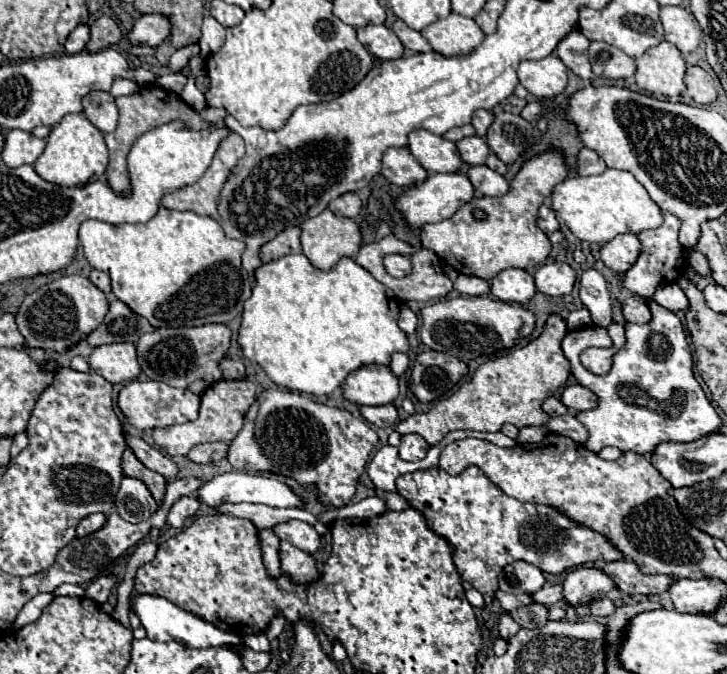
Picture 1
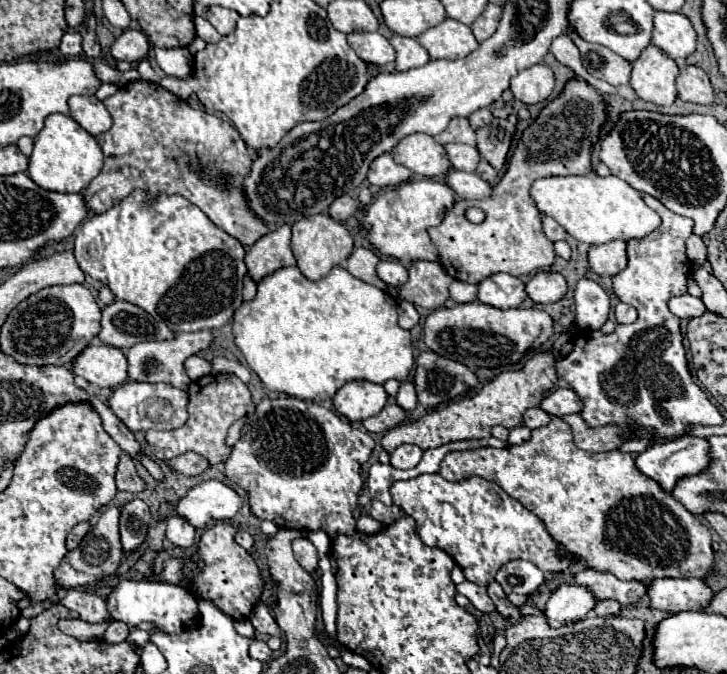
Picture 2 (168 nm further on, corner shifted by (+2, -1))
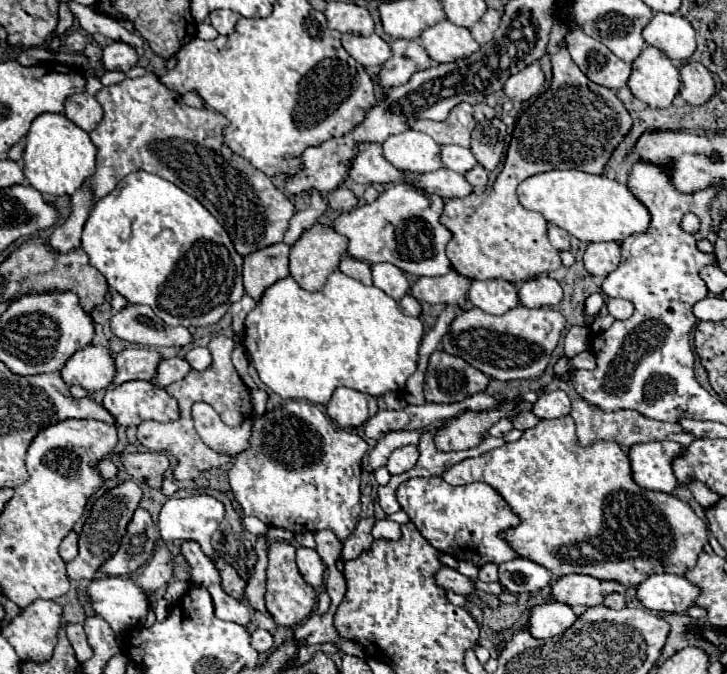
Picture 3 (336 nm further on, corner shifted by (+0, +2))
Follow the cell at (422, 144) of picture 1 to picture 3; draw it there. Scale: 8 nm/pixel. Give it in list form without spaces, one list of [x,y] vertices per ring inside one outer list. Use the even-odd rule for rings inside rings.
[[[412,129],[390,135],[382,143],[382,153],[384,159],[400,171],[430,173],[442,167],[440,145],[426,133],[418,133]]]

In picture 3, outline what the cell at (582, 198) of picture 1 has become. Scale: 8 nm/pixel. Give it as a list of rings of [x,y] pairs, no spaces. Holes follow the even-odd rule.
[[[546,171],[518,185],[518,201],[524,209],[540,213],[548,223],[568,231],[580,241],[616,241],[644,233],[650,225],[648,209],[618,181],[584,171]]]

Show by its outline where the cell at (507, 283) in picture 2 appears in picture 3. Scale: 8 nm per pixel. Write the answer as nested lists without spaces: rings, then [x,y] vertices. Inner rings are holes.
[[[504,279],[472,281],[468,301],[490,315],[504,315],[518,305],[518,289]]]

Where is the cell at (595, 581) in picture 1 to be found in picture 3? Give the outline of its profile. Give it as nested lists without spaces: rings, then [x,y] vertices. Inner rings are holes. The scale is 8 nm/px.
[[[548,601],[532,609],[528,621],[528,633],[536,639],[550,639],[554,635],[564,633],[576,621],[576,617],[578,615],[572,611],[570,605]]]

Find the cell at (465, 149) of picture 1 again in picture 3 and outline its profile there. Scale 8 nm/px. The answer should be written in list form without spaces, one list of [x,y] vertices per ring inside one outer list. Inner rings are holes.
[[[444,145],[440,151],[440,157],[442,157],[444,167],[448,167],[460,175],[464,175],[466,171],[470,171],[476,165],[472,151],[466,147],[460,147],[460,145]]]

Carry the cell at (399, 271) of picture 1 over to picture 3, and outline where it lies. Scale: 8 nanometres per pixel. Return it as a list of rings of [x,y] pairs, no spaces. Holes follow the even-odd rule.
[[[392,263],[372,265],[372,283],[396,301],[400,301],[410,289],[406,275],[400,269],[396,269]]]

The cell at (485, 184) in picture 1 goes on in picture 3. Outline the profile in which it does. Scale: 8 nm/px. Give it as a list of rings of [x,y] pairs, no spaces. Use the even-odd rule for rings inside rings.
[[[440,167],[432,173],[424,173],[416,179],[414,183],[418,189],[424,189],[428,195],[440,195],[442,199],[452,199],[452,197],[466,197],[474,189],[468,185],[464,175],[450,171],[446,167]]]

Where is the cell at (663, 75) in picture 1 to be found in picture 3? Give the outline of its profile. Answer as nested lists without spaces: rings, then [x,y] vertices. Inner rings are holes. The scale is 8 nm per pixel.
[[[646,47],[632,63],[628,89],[650,107],[670,107],[680,89],[680,73],[656,47]]]

